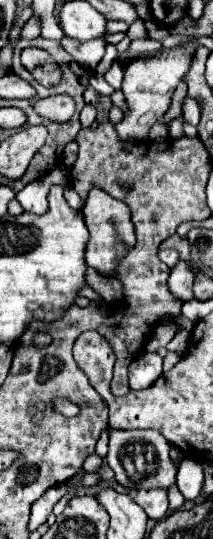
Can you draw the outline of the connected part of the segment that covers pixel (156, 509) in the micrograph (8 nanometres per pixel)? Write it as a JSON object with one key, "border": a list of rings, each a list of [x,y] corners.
{"border":[[[153,488],[153,490],[137,490],[135,492],[135,502],[147,512],[147,516],[151,520],[161,520],[167,516],[169,508],[167,508],[167,490],[163,488]]]}

